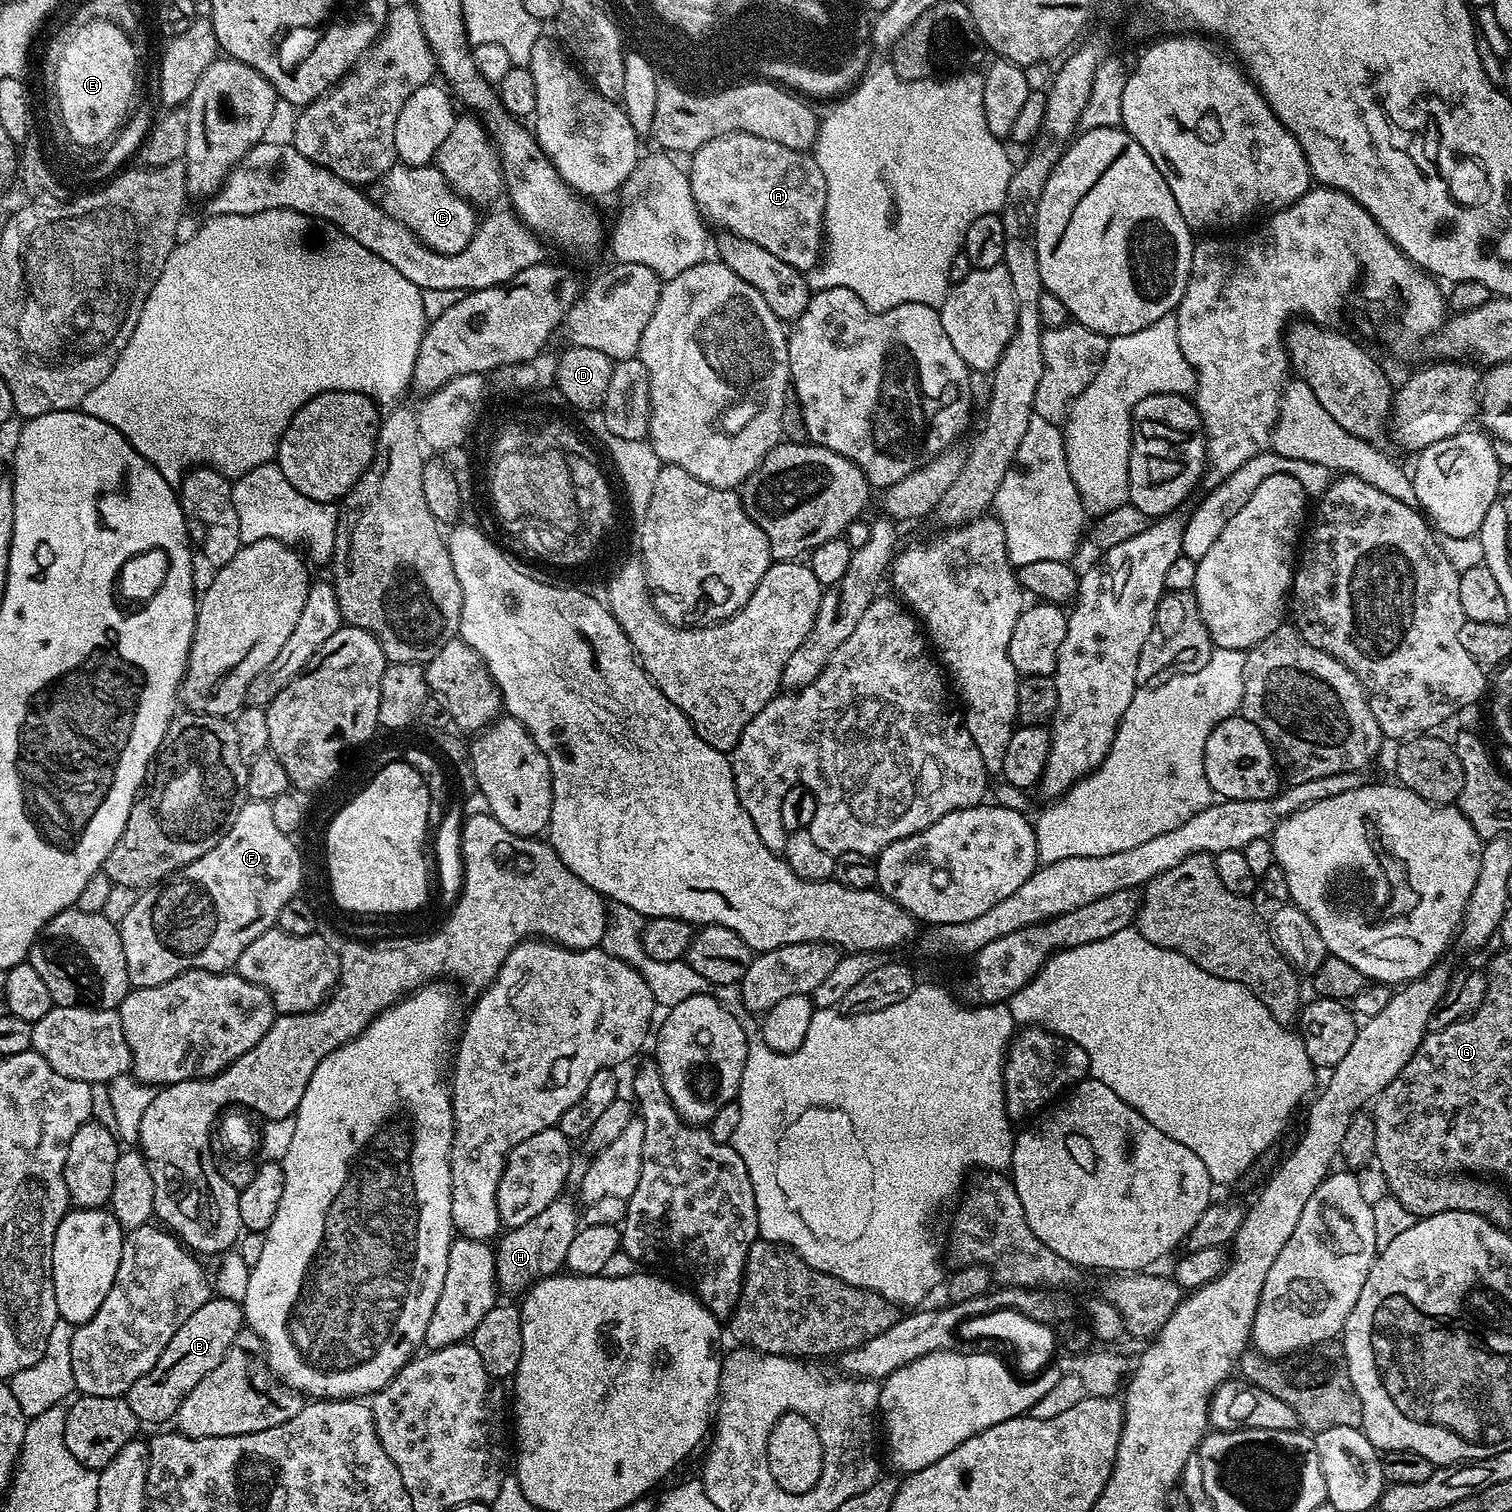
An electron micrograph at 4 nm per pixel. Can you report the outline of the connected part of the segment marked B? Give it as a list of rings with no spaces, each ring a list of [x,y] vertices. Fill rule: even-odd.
[[[210,1298],[170,1338],[170,1342],[162,1350],[158,1362],[138,1382],[128,1388],[126,1399],[130,1410],[136,1415],[137,1421],[144,1424],[164,1424],[175,1417],[182,1398],[198,1383],[207,1372],[228,1352],[235,1342],[238,1333],[245,1327],[244,1309],[232,1298]]]

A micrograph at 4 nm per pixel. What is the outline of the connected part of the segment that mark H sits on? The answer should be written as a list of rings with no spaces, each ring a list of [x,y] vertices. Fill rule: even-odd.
[[[567,1194],[557,1196],[553,1204],[546,1206],[546,1210],[538,1214],[538,1218],[530,1218],[530,1222],[522,1222],[522,1226],[507,1229],[495,1241],[494,1280],[503,1291],[505,1288],[508,1292],[523,1293],[537,1280],[561,1271],[566,1250],[570,1248],[570,1242],[574,1240],[582,1224],[577,1201],[573,1200]]]

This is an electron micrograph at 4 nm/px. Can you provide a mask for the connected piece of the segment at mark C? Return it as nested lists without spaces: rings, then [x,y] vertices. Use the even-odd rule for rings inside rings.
[[[398,162],[381,180],[371,185],[370,196],[394,222],[400,222],[438,254],[458,254],[470,246],[478,223],[477,209],[455,192],[435,166],[420,167]]]

